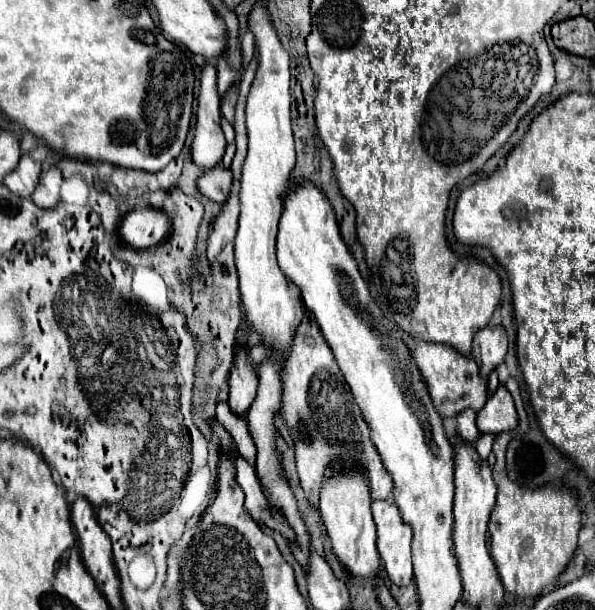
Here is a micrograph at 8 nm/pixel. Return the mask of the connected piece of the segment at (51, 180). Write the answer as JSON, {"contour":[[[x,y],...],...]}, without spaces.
{"contour":[[[44,170],[40,174],[40,182],[36,184],[36,190],[32,194],[32,202],[40,206],[42,210],[54,210],[60,204],[60,186],[62,186],[62,174],[60,170]]]}

